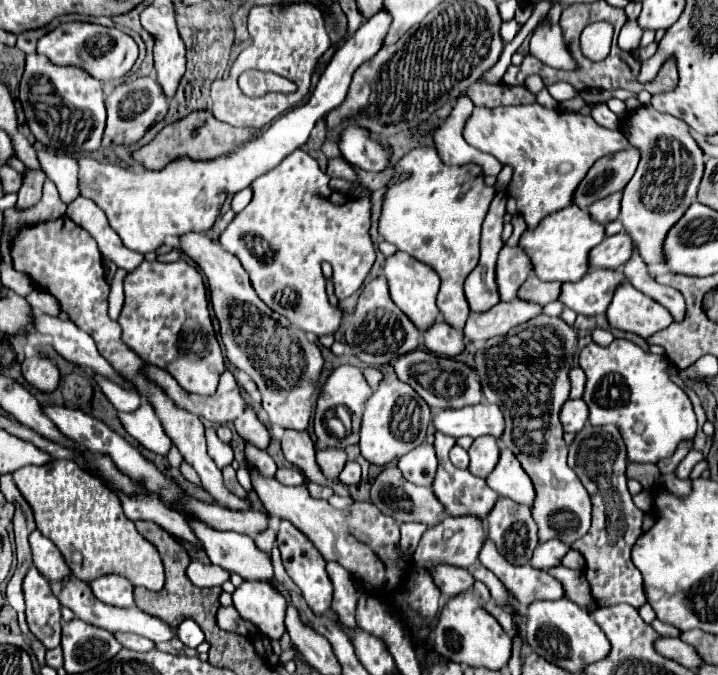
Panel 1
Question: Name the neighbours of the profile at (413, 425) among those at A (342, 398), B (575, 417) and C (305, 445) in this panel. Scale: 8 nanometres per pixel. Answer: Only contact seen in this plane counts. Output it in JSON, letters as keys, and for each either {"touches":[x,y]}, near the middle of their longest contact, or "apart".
{"A":{"touches":[361,417]},"B":"apart","C":"apart"}

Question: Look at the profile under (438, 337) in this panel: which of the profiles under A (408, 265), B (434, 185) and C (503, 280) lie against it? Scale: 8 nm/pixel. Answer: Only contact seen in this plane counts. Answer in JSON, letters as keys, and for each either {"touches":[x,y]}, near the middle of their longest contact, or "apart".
{"A":{"touches":[431,325]},"B":{"touches":[450,324]},"C":"apart"}

